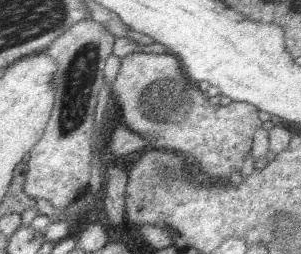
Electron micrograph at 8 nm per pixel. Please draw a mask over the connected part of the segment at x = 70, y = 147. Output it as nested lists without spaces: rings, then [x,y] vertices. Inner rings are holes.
[[[88,19],[74,23],[68,33],[62,33],[46,49],[46,55],[56,61],[56,73],[52,77],[54,105],[44,135],[30,149],[26,161],[28,171],[24,193],[34,201],[42,197],[54,209],[58,209],[76,203],[88,191],[88,177],[92,169],[90,127],[96,111],[96,93],[104,83],[104,67],[106,59],[112,55],[114,41],[116,37],[112,35],[112,29],[98,25],[94,19]]]

